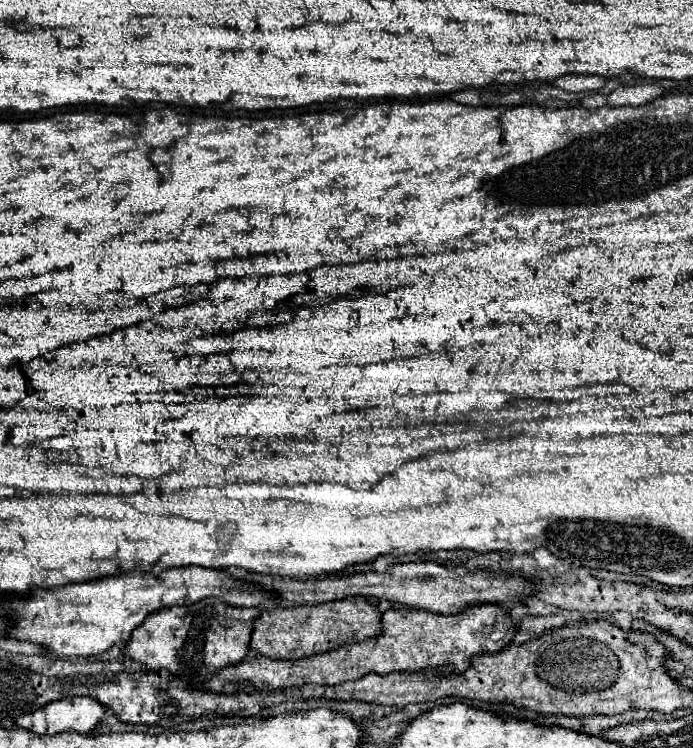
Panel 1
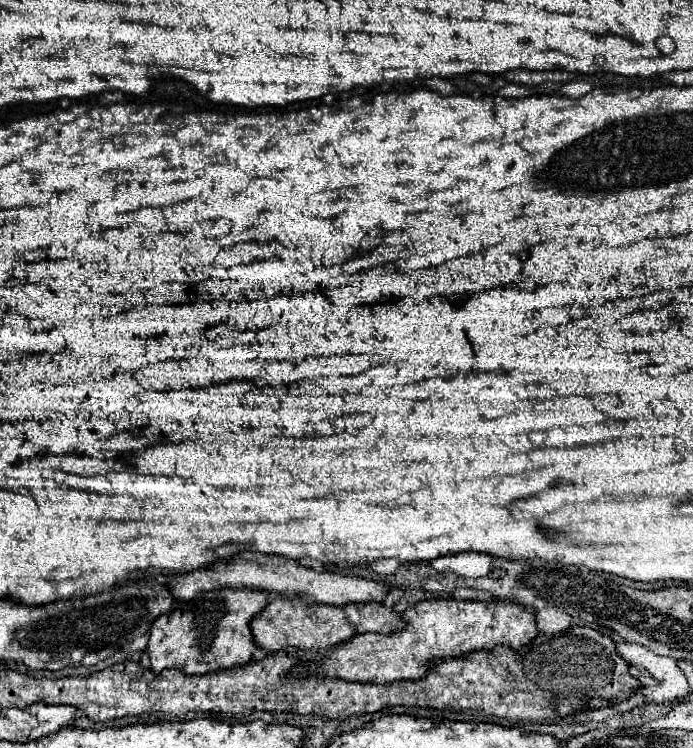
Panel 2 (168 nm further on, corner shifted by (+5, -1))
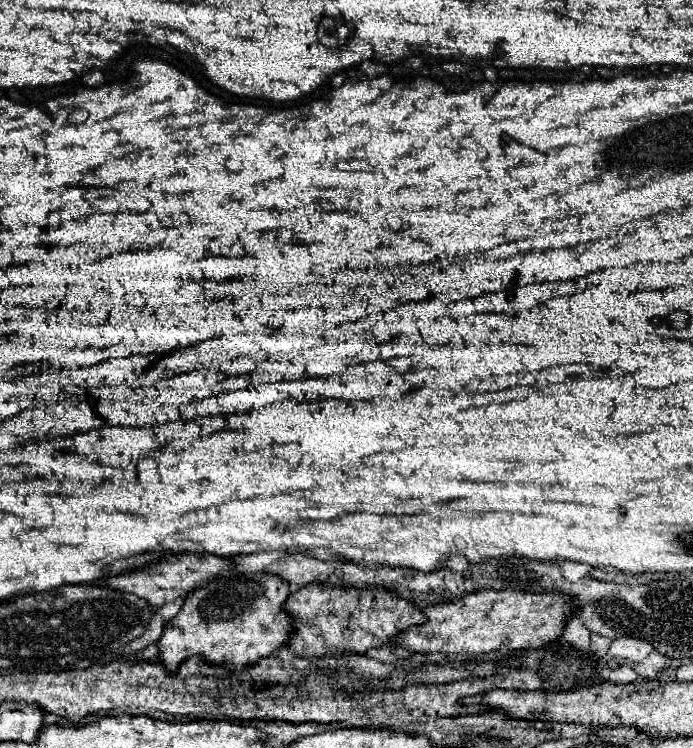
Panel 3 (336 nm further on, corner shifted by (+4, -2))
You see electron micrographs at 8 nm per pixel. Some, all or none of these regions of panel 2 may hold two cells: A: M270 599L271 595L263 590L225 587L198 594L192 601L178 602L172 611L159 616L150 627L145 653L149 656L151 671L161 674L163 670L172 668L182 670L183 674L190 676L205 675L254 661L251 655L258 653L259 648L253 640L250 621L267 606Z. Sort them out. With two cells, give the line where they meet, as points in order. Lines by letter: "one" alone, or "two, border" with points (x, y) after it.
A: one

